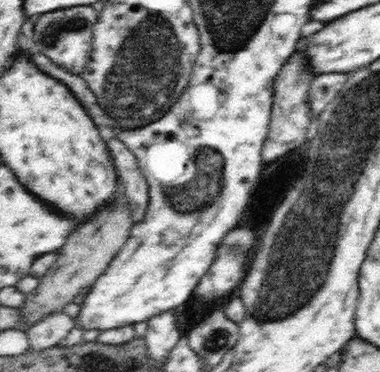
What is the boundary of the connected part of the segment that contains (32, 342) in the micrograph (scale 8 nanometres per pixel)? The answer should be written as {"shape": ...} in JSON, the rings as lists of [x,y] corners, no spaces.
{"shape":[[[63,311],[52,312],[36,323],[26,331],[29,348],[36,352],[58,345],[75,328],[75,320]]]}

